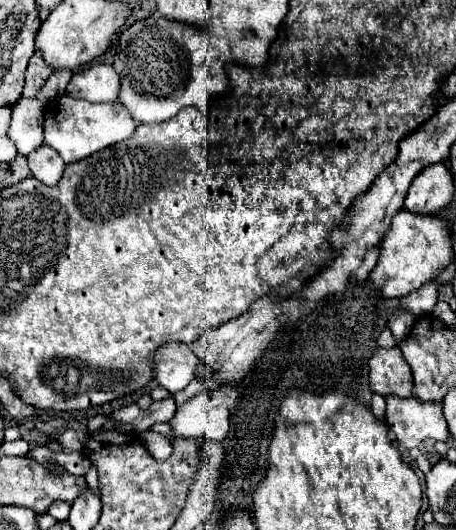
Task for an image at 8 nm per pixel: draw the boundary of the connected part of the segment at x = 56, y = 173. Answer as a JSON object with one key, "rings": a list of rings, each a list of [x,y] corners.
{"rings":[[[41,145],[41,149],[29,153],[27,163],[29,163],[31,177],[35,177],[37,181],[49,187],[59,183],[65,169],[65,163],[61,161],[61,157],[57,157],[57,153],[53,153],[53,149],[49,149],[47,145]]]}

